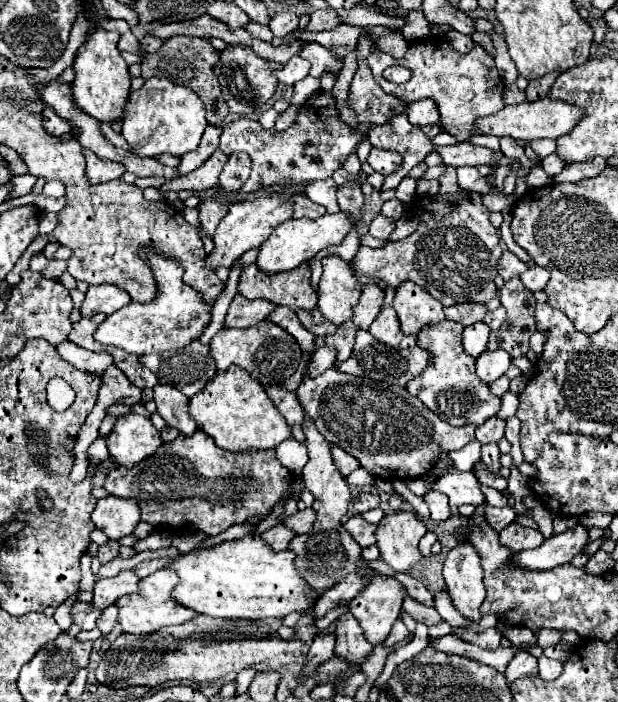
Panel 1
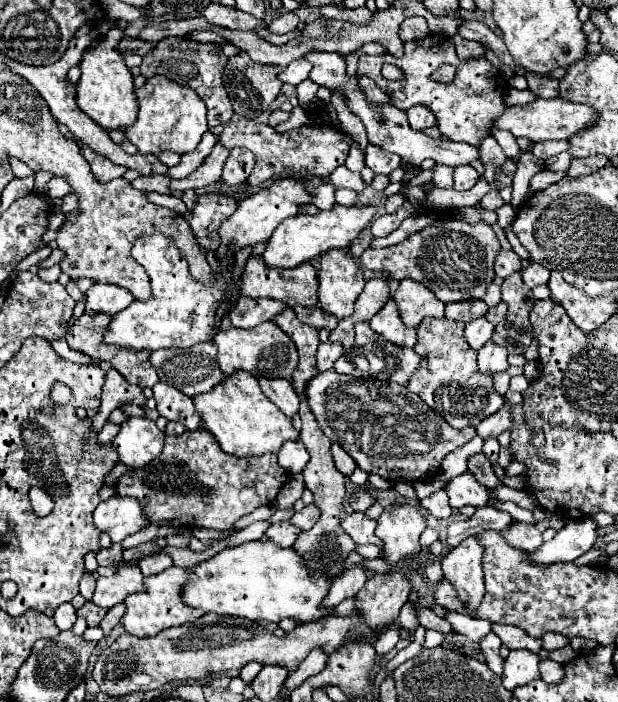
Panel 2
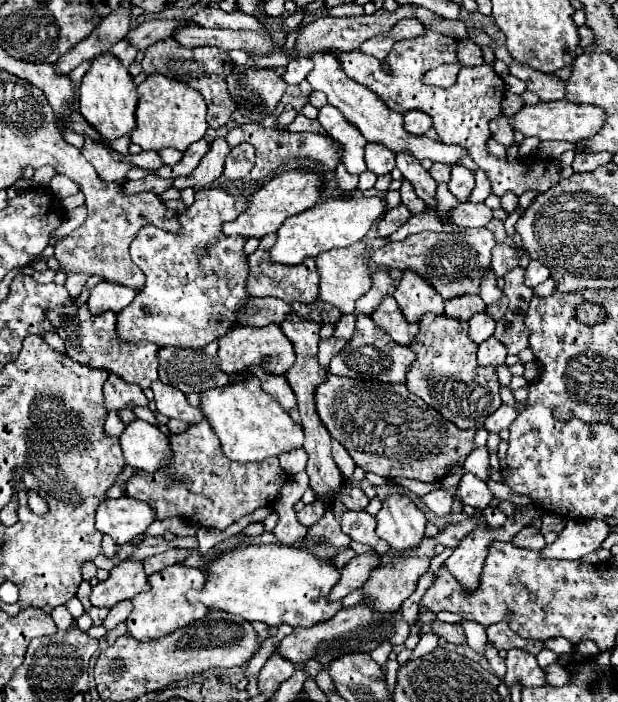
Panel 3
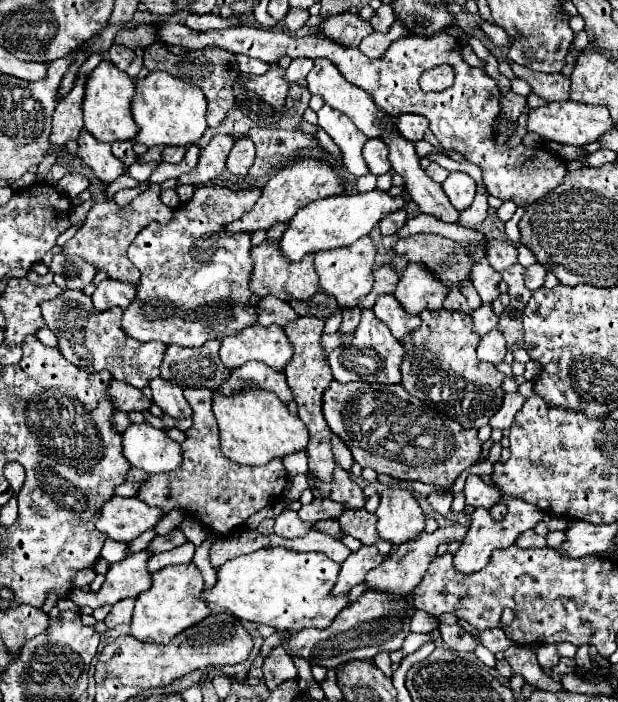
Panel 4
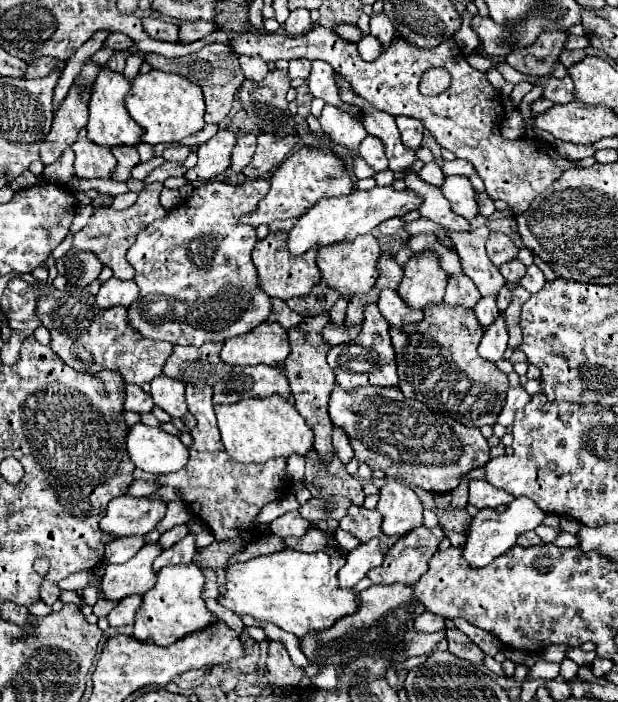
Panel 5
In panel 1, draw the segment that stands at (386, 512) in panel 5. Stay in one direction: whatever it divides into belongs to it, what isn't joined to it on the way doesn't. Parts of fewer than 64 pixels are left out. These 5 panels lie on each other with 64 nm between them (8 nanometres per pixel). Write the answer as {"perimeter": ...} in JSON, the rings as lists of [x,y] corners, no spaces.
{"perimeter":[[[412,510],[384,516],[376,530],[380,558],[396,572],[408,574],[422,560],[418,542],[424,534],[426,526]]]}

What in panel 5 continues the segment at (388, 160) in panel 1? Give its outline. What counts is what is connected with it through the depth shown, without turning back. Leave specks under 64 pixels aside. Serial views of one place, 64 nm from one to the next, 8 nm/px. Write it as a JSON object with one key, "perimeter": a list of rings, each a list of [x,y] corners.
{"perimeter":[[[366,136],[366,140],[360,144],[360,156],[374,168],[374,172],[388,170],[388,160],[384,156],[384,144],[380,144],[376,136]]]}

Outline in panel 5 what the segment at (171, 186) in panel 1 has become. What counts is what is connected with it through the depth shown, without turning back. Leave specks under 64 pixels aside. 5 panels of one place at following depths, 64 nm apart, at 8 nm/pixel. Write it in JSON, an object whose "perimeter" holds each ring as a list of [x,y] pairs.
{"perimeter":[[[220,128],[206,144],[198,148],[198,164],[184,174],[188,182],[208,182],[222,174],[230,166],[230,152],[236,144],[236,136],[230,130]]]}

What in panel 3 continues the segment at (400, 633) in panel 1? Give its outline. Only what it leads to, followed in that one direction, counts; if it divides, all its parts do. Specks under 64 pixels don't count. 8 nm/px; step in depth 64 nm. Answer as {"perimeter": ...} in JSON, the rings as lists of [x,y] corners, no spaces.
{"perimeter":[[[382,642],[376,650],[372,650],[372,658],[382,666],[382,664],[386,664],[390,652],[392,652],[392,644],[390,642]]]}

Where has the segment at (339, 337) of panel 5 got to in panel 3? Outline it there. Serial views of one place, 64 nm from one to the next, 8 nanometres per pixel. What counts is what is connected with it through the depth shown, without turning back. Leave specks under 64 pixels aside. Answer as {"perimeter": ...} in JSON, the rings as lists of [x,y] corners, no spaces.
{"perimeter":[[[336,338],[320,340],[320,350],[318,350],[318,362],[320,362],[320,366],[328,370],[330,360],[342,350],[342,346],[344,346],[344,342],[342,340],[336,340]]]}

